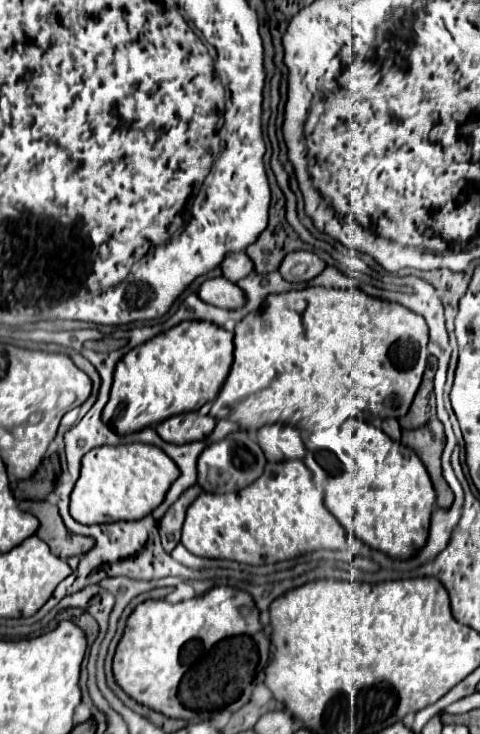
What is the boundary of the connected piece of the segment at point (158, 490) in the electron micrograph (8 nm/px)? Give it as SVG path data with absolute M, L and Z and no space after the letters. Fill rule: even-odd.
M131 443L91 449L83 457L81 477L71 493L71 517L83 525L143 519L163 503L165 493L177 477L179 467L155 445Z

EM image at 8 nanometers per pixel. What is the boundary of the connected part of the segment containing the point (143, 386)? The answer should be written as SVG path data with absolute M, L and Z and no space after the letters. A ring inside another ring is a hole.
M183 321L131 349L115 367L103 423L117 435L137 433L185 411L197 411L217 397L233 361L233 333L207 321Z

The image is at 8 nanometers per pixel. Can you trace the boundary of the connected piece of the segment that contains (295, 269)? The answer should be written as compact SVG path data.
M295 251L283 259L279 273L285 281L305 283L305 281L311 281L313 277L317 277L323 269L325 269L325 263L315 253Z

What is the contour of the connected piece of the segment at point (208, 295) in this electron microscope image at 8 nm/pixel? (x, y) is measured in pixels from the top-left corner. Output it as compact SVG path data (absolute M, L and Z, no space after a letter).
M225 277L207 279L199 289L199 297L209 305L217 305L227 311L235 311L245 305L245 293L241 287Z

